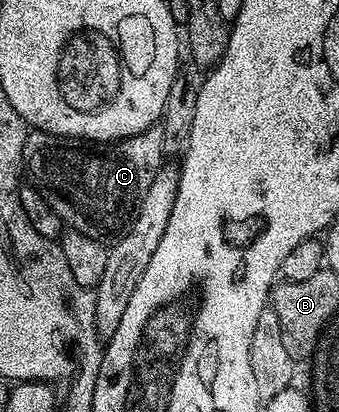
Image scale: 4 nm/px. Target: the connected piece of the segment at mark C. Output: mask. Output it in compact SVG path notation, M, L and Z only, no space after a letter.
M160 123L133 137L111 142L110 147L101 148L104 149L101 153L96 150L99 148L95 144L85 143L75 137L56 137L53 133L32 131L28 134L24 148L23 172L38 195L50 203L52 210L64 220L71 232L108 243L123 237L134 223L142 207L142 199L146 199L146 191L150 191L150 183L154 183L154 175L158 175L165 164L163 141L163 127Z

